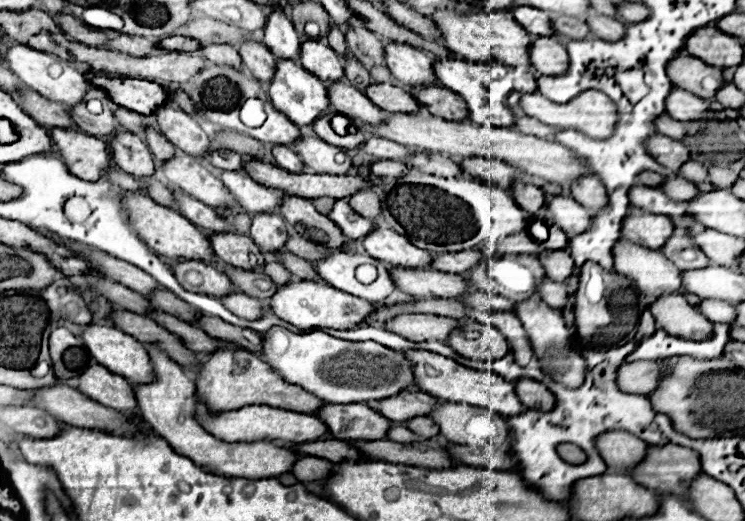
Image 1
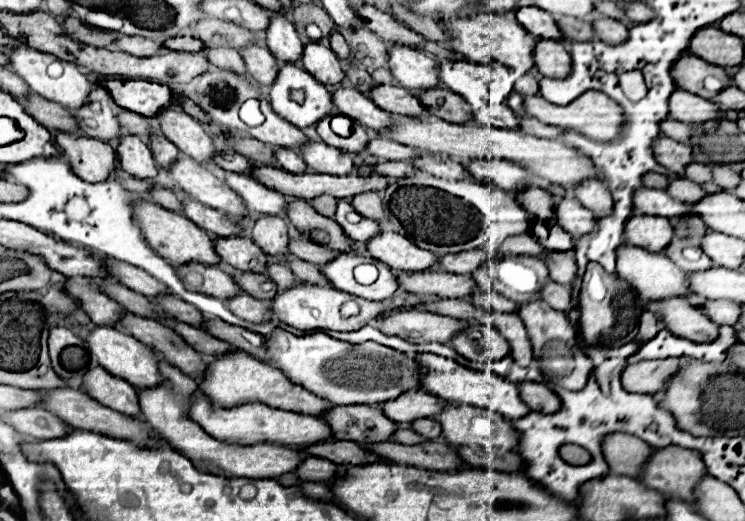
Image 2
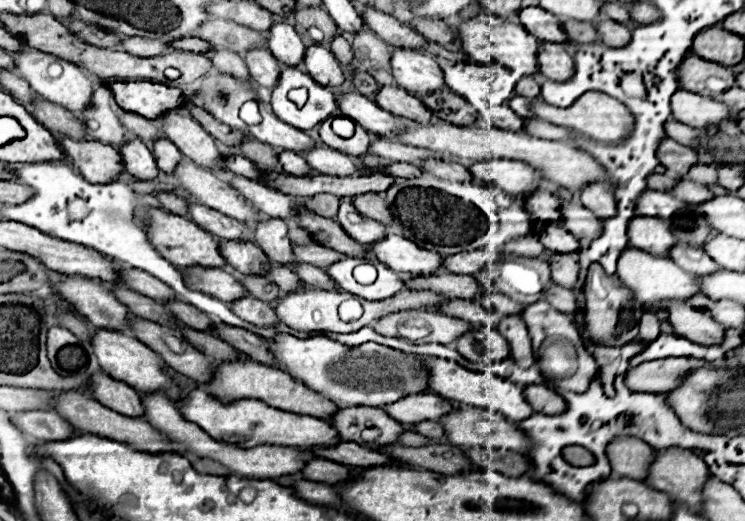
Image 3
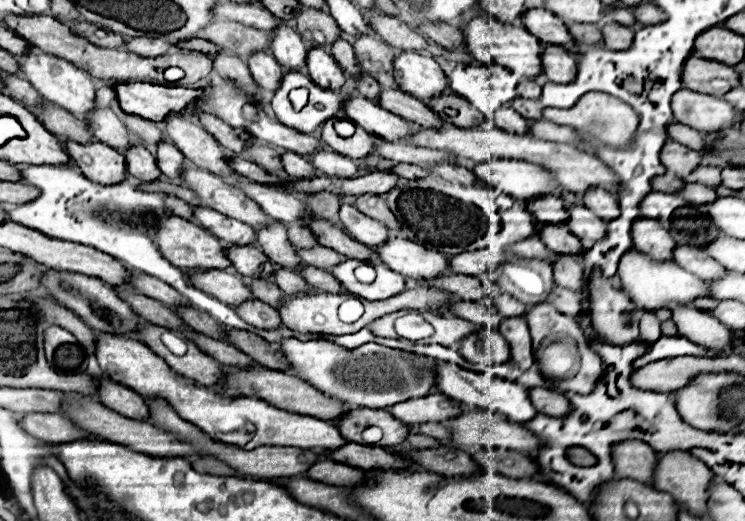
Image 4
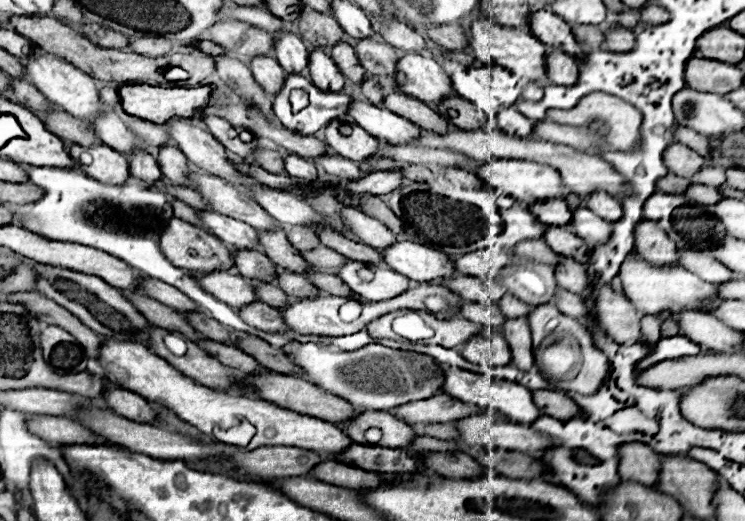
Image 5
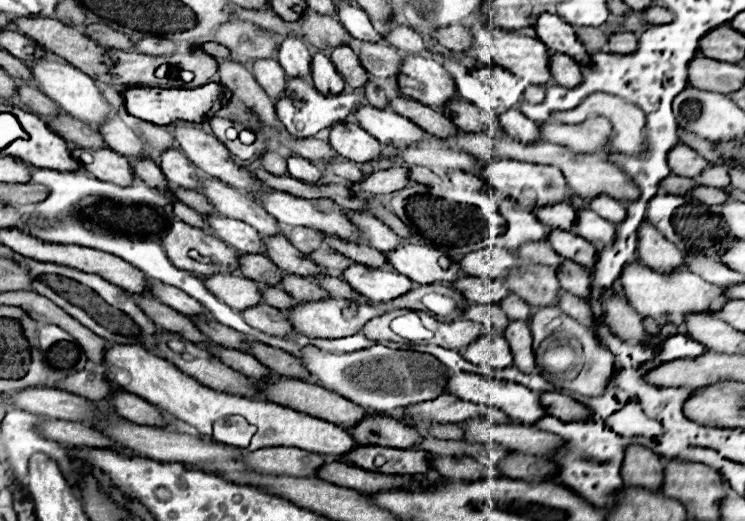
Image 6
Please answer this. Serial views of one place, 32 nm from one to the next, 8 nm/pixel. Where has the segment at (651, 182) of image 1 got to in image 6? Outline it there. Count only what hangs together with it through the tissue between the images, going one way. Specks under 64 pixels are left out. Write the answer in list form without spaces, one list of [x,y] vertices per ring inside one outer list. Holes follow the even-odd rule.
[[[670,174],[668,178],[664,178],[662,180],[662,192],[666,192],[666,194],[678,194],[678,196],[684,196],[684,194],[688,194],[694,186],[698,186],[692,178],[682,178],[682,176],[674,176],[674,174]]]

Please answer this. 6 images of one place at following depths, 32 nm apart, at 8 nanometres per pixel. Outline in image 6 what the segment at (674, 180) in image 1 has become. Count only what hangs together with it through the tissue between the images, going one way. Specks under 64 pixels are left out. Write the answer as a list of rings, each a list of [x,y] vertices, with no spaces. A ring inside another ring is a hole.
[[[698,186],[698,188],[694,188],[688,196],[690,196],[692,200],[696,200],[696,202],[700,202],[700,204],[708,204],[708,206],[712,206],[712,204],[722,204],[724,200],[728,200],[728,196],[724,194],[724,190],[720,190],[720,188],[710,188],[710,186]]]

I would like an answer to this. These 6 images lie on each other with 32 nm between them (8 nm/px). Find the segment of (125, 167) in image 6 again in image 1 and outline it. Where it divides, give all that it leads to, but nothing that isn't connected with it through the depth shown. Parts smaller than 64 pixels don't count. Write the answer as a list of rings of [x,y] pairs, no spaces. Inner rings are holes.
[[[52,128],[50,138],[58,146],[66,168],[82,180],[102,178],[112,164],[106,142],[76,128]]]

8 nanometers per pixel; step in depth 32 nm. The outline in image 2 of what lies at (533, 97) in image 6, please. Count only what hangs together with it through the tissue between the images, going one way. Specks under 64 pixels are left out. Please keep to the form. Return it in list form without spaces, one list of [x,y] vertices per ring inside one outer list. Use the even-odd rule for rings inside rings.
[[[522,74],[516,82],[514,82],[514,92],[522,94],[522,96],[530,96],[530,94],[536,94],[538,92],[538,82],[534,78],[534,74]]]

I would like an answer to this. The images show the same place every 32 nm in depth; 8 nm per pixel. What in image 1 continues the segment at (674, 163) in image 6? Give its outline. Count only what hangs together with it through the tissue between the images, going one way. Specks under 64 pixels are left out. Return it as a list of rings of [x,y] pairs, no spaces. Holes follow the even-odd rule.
[[[662,134],[648,136],[648,142],[644,146],[646,146],[646,150],[650,152],[650,156],[656,162],[670,168],[672,172],[676,172],[682,166],[682,162],[690,160],[688,150],[686,150],[686,146],[682,142],[672,140],[668,136],[662,136]]]

